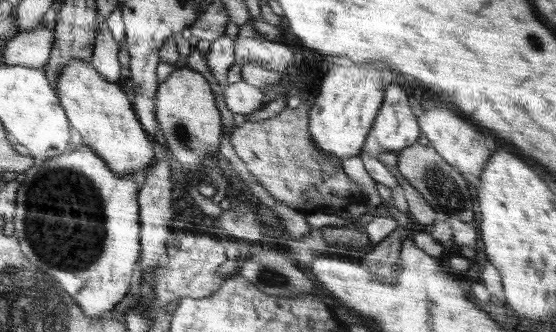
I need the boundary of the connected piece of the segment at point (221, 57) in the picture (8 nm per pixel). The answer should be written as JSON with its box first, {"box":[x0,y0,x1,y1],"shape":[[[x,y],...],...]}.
{"box":[204,34,235,89],"shape":[[[225,34],[218,37],[211,42],[208,55],[204,59],[219,86],[225,89],[229,85],[226,82],[226,73],[235,63],[234,41]]]}

